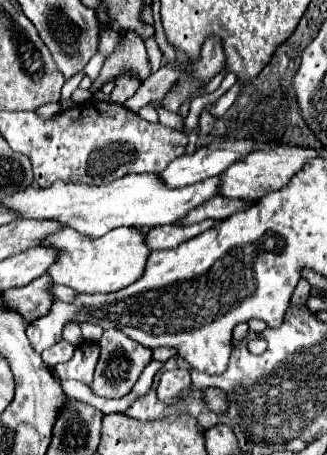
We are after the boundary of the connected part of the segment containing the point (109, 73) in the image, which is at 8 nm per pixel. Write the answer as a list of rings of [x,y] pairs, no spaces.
[[[119,30],[119,44],[115,52],[105,60],[97,80],[91,84],[89,92],[97,94],[103,84],[119,78],[121,74],[131,74],[139,78],[141,82],[149,76],[149,60],[143,46],[143,40],[139,40],[135,30]]]

